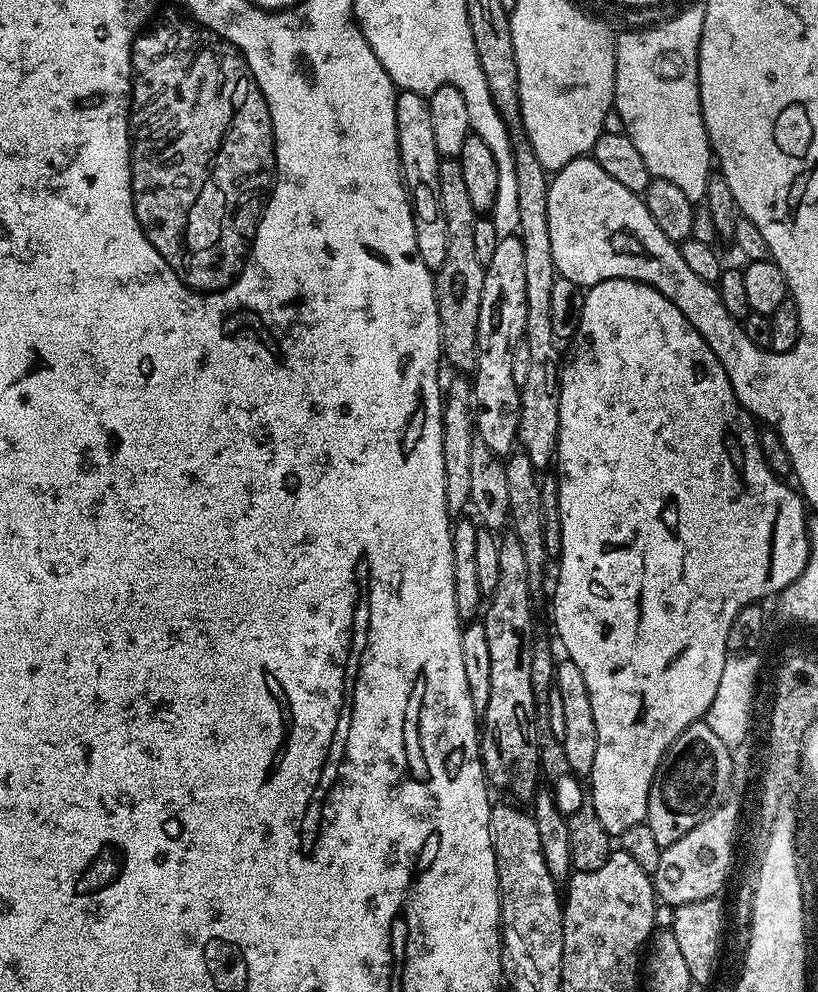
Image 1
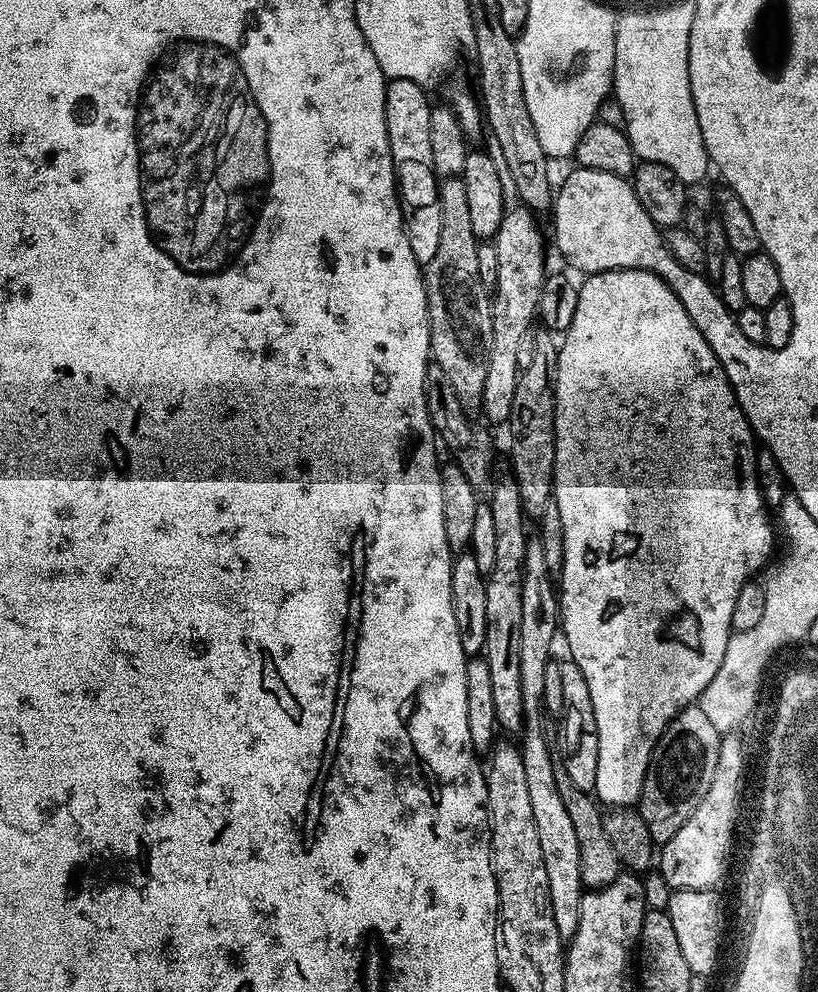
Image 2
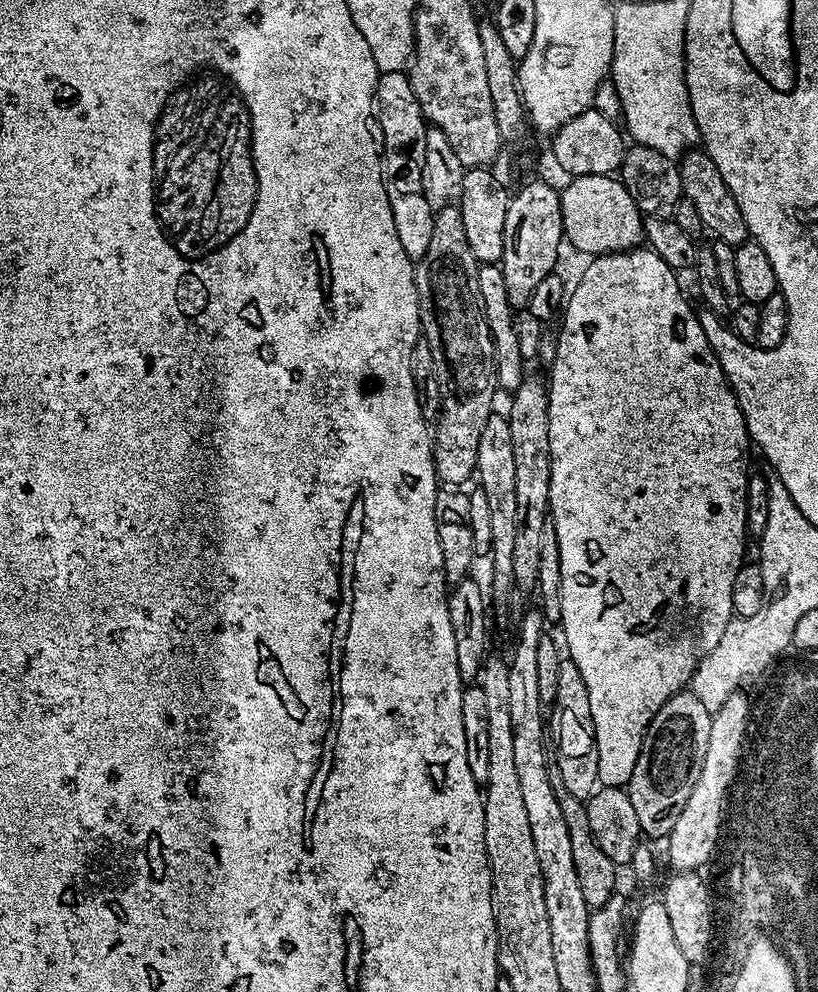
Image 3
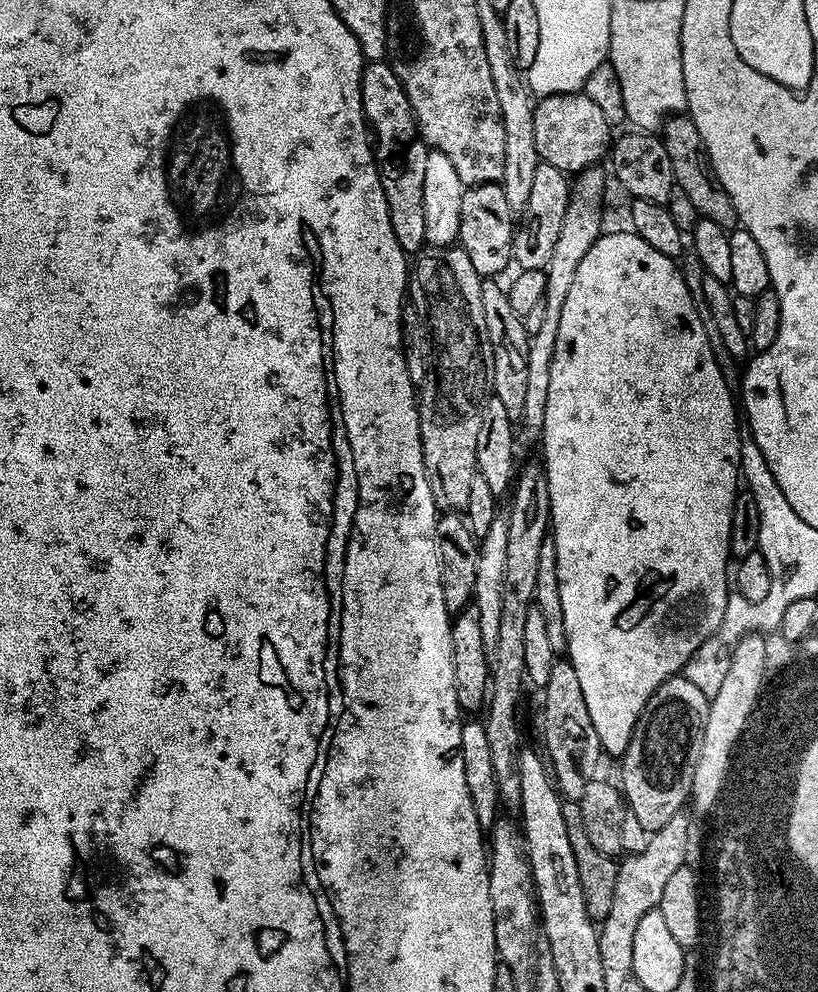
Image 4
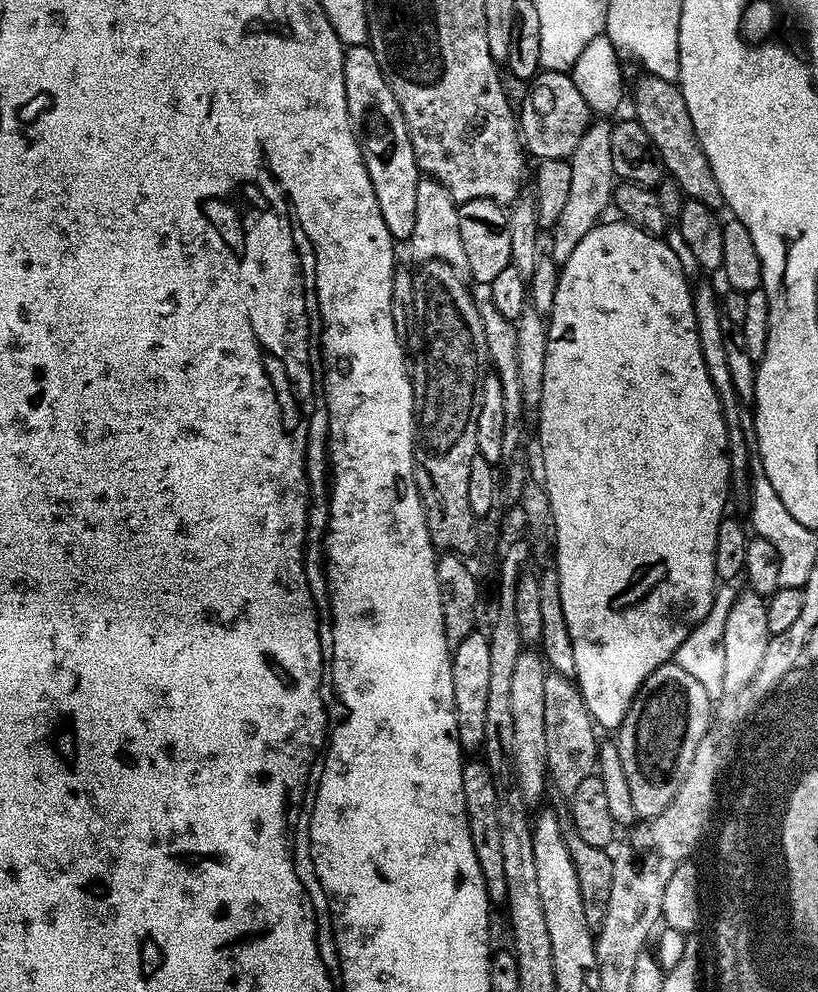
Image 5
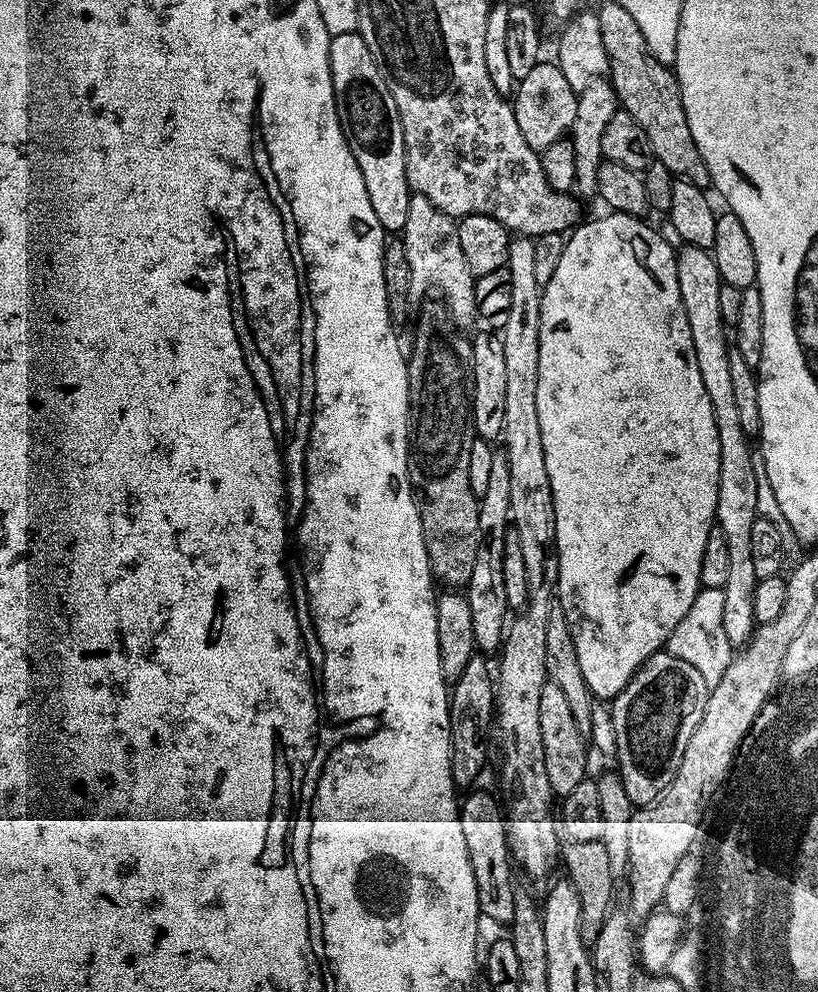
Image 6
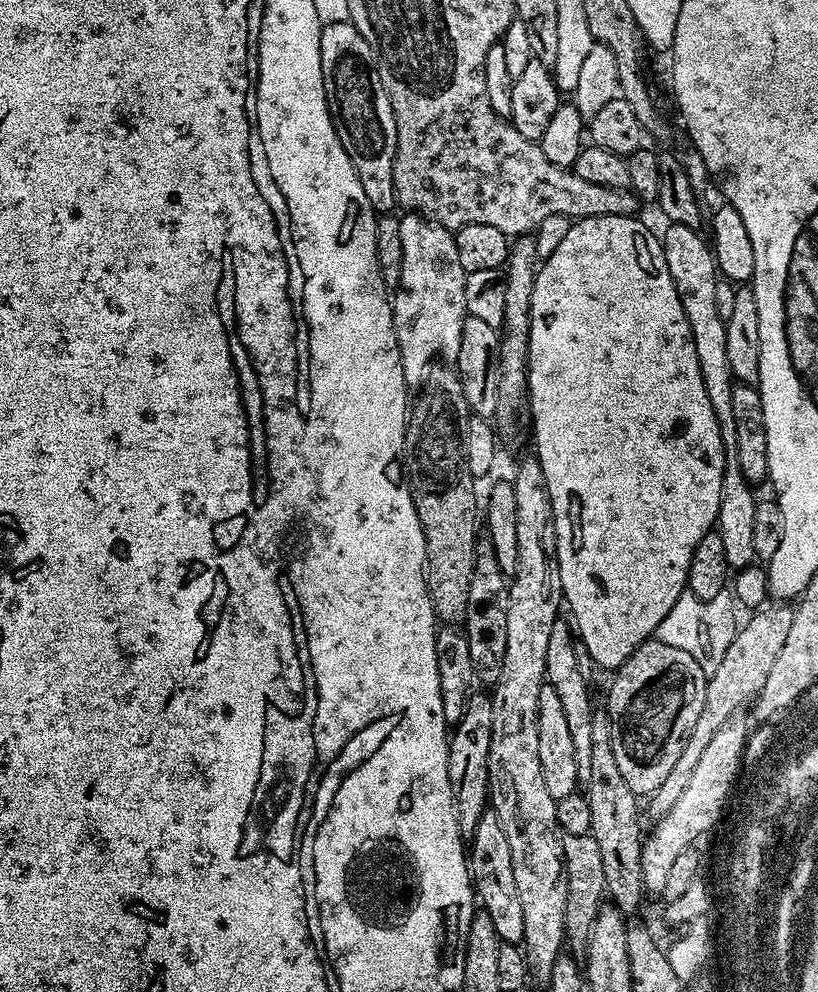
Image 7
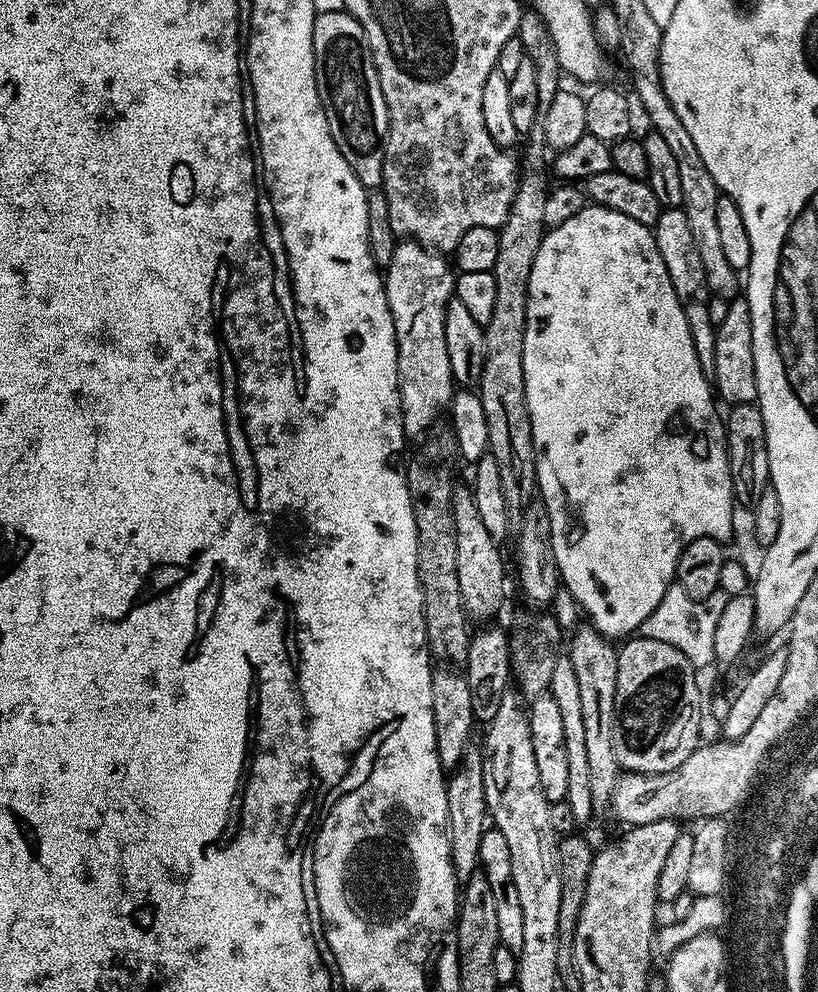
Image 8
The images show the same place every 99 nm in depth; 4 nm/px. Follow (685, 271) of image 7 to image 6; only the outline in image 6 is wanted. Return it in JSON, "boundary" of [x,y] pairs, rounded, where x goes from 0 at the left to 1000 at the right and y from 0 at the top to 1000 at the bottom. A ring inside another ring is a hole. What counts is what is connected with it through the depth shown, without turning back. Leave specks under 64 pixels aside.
{"boundary":[[[836,246],[826,254],[829,268],[829,292],[834,295],[834,308],[839,313],[839,325],[844,325],[844,341],[848,341],[848,358],[853,360],[853,374],[858,376],[858,385],[863,388],[863,398],[873,413],[873,429],[878,429],[878,510],[875,511],[874,531],[888,538],[888,551],[892,561],[892,576],[888,583],[885,602],[888,608],[883,615],[883,629],[888,631],[888,643],[892,643],[896,654],[903,655],[913,649],[925,632],[922,623],[922,595],[925,583],[922,579],[922,557],[917,551],[917,537],[927,523],[927,482],[922,479],[922,448],[907,433],[907,424],[902,418],[902,408],[897,402],[897,389],[892,382],[892,343],[885,340],[888,328],[883,321],[883,303],[878,301],[878,292],[883,285],[878,268],[869,253],[863,250]]]}

